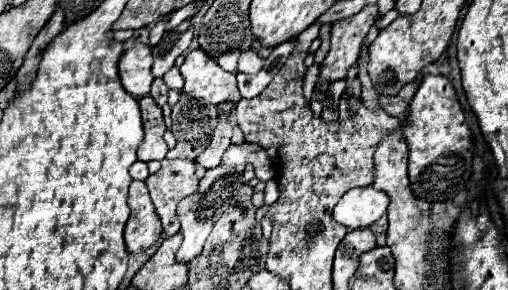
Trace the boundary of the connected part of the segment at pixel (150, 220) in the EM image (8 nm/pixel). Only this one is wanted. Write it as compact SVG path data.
M134 180L130 184L128 206L130 206L132 214L130 214L130 218L126 222L126 230L124 230L126 248L128 248L128 252L144 252L162 234L160 218L154 212L154 204L150 200L150 194L148 194L144 182Z

